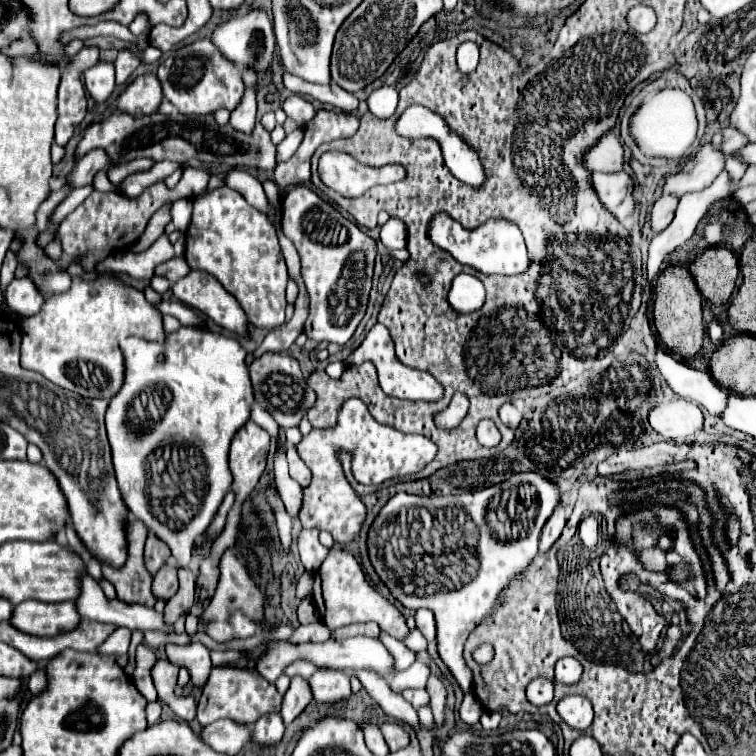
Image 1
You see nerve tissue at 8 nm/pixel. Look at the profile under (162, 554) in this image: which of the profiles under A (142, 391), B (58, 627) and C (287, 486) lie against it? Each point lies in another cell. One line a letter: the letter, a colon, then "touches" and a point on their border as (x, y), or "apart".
A: touches (164, 542)
B: apart
C: apart

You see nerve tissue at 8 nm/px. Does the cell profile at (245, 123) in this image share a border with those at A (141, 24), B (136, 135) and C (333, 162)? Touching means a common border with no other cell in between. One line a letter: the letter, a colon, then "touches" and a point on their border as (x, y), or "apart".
A: apart
B: touches (241, 131)
C: apart

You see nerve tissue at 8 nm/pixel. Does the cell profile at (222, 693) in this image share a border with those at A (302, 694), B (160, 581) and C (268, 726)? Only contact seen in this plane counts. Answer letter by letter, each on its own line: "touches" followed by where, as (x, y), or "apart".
A: touches (281, 703)
B: apart
C: touches (264, 715)

